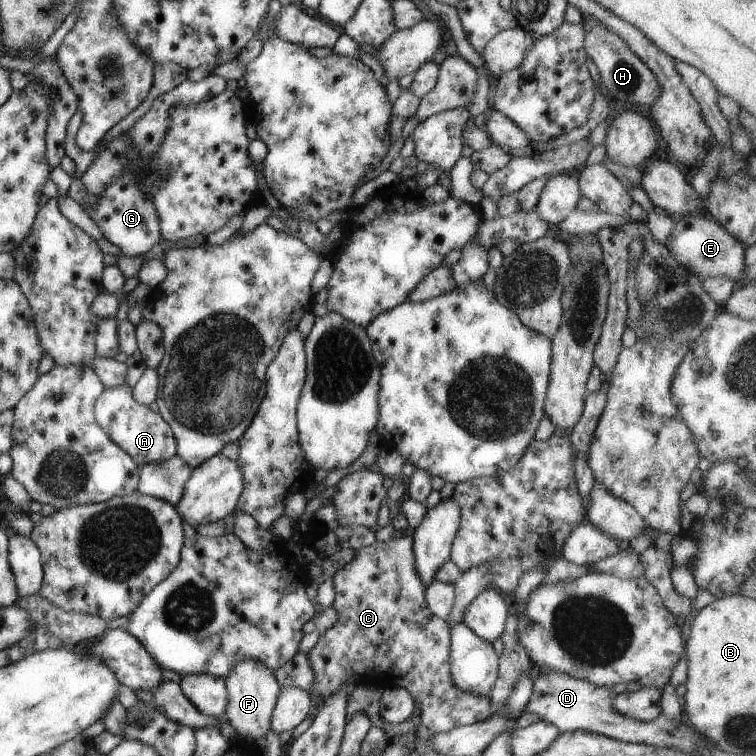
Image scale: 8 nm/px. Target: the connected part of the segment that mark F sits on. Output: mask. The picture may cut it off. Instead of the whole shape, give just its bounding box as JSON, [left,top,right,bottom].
[222,657,281,744]

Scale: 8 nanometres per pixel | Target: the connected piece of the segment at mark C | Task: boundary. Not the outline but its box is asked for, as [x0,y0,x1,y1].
[305,530,492,734]

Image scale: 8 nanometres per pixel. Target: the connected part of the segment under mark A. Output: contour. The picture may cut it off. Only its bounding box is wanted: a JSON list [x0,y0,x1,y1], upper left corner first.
[93,380,176,465]

